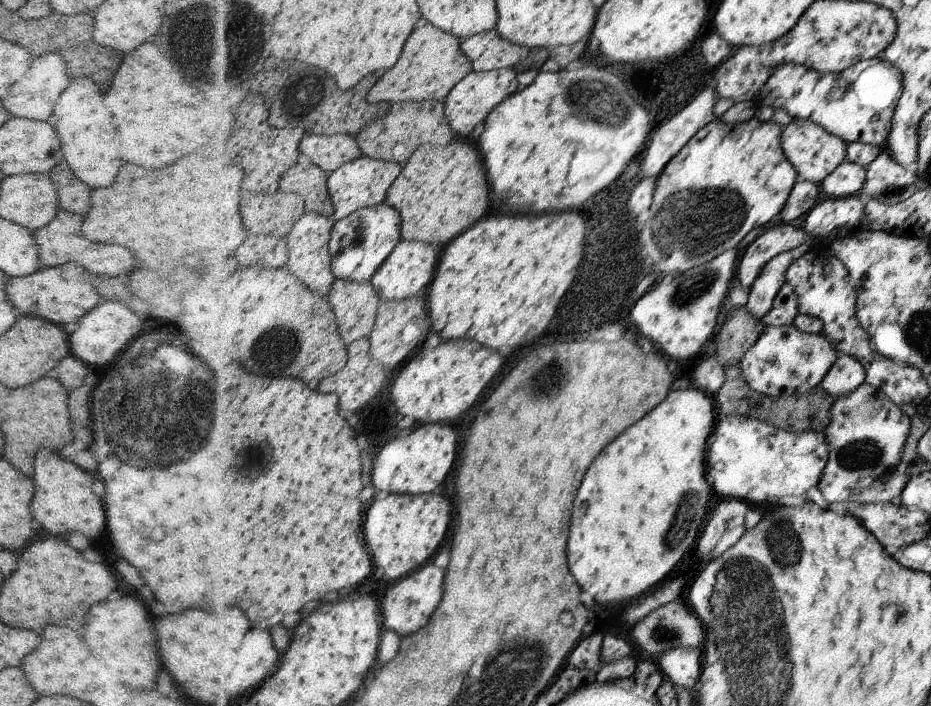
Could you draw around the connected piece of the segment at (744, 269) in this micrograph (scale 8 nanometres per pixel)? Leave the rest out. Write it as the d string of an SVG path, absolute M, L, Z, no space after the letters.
M790 224L766 230L746 248L746 252L738 264L738 285L748 292L752 287L752 282L760 276L762 268L774 256L798 248L806 240L810 240L818 246L827 247L825 238L821 238L820 241L818 237L808 235L802 228L794 228Z

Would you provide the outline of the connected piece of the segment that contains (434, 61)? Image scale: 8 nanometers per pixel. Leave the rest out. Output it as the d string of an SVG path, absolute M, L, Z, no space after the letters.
M429 22L415 30L407 42L400 63L381 75L378 85L369 93L369 100L372 103L392 104L405 101L446 101L452 90L474 69L471 62L459 36Z

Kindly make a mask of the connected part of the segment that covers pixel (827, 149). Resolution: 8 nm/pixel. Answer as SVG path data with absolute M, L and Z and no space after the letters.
M796 118L782 129L783 151L786 153L787 160L798 170L799 182L814 182L819 186L840 167L840 164L845 162L844 158L847 158L846 144L842 138L827 132L814 121Z

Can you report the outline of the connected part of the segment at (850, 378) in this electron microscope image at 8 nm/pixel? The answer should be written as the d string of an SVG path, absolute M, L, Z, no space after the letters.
M840 355L819 387L824 388L824 392L840 398L852 394L865 382L866 370L863 364L860 364L856 357Z

